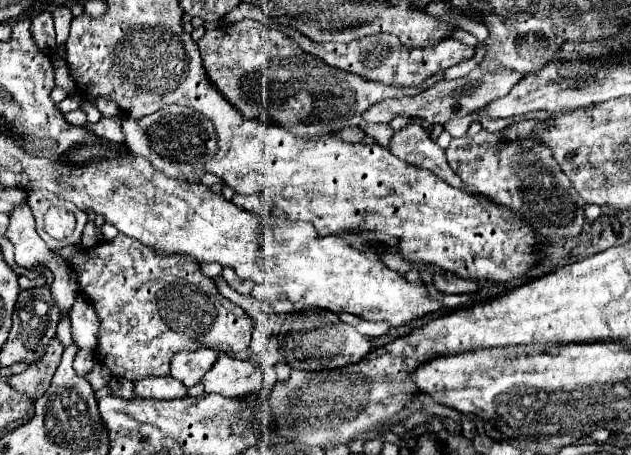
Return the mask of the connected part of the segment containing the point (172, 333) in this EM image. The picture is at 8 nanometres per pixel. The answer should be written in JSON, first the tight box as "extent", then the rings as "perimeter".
{"extent":[55,233,251,383],"perimeter":[[[123,233],[95,247],[77,247],[77,253],[75,247],[63,247],[55,253],[73,267],[79,289],[95,305],[101,319],[99,357],[115,377],[135,383],[151,375],[169,375],[171,357],[179,351],[211,347],[239,353],[251,345],[251,317],[229,311],[215,281],[205,277],[191,257],[159,257],[149,245],[139,245]]]}

